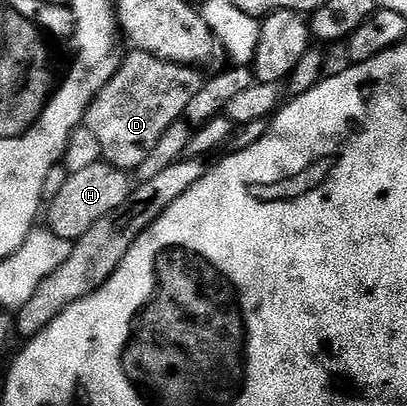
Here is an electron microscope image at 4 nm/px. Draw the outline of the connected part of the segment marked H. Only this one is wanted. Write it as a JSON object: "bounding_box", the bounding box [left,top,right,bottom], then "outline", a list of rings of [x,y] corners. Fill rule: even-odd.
{"bounding_box":[46,159,133,243],"outline":[[[102,159],[93,167],[85,167],[85,171],[70,174],[57,199],[46,206],[46,228],[51,229],[53,235],[61,235],[61,239],[69,239],[72,243],[79,241],[81,235],[85,235],[85,231],[93,227],[93,223],[105,219],[131,198],[133,181],[127,177],[130,176],[124,170],[118,169],[116,165],[109,165]]]}

